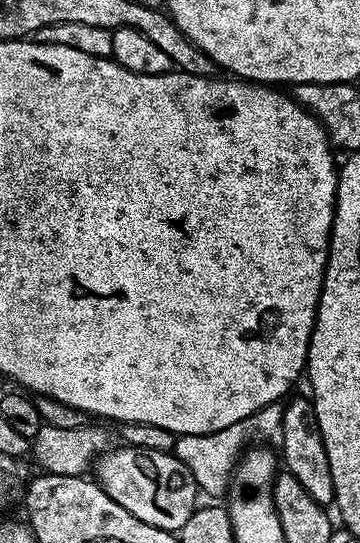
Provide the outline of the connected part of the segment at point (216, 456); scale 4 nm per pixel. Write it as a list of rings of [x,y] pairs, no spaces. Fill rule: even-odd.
[[[283,403],[268,404],[252,416],[247,416],[242,422],[234,422],[234,426],[226,426],[226,430],[198,434],[197,436],[176,436],[174,454],[190,470],[197,489],[203,495],[205,492],[208,496],[223,497],[227,493],[232,474],[236,471],[236,464],[249,445],[253,442],[267,442],[272,446],[280,444],[282,426],[284,425],[284,410]]]

